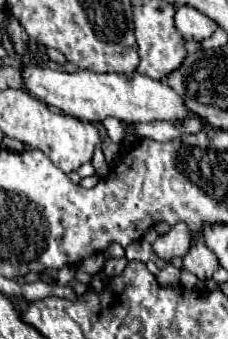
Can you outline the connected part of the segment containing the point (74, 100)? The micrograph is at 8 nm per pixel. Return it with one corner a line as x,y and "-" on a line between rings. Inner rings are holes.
31,63
23,71
23,79
25,79
25,89
29,93
35,93
37,99
41,99
47,105
55,105
67,115
73,115
81,121
85,119
89,123
101,123
107,117
115,117
121,123
159,123
159,121
177,123
185,121
189,115
185,103
173,89
169,89
169,85
153,81
151,77
145,77
137,71
131,77
123,73
97,75
93,71
63,73
63,71
53,71
45,65

